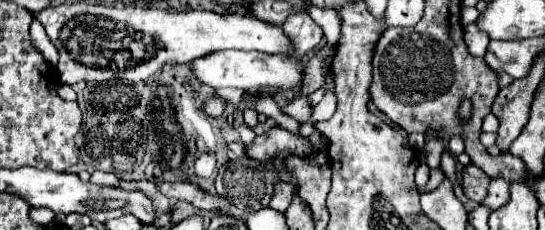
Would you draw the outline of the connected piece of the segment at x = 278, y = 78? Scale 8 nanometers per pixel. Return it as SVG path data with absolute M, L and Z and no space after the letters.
M221 51L207 55L203 59L193 61L193 73L199 81L209 87L239 87L245 91L261 91L261 89L277 89L277 91L301 91L305 71L303 63L297 59L289 59L283 55L267 55L259 51Z

